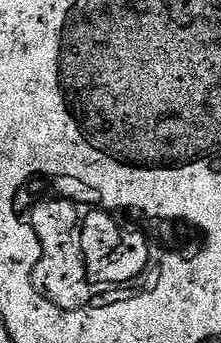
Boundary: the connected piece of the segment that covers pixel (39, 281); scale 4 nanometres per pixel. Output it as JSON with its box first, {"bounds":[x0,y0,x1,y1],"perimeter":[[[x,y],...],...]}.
{"bounds":[29,198,91,312],"perimeter":[[[65,198],[43,200],[29,214],[30,224],[36,230],[41,246],[41,258],[32,274],[33,285],[53,304],[68,312],[90,303],[91,282],[82,275],[82,219],[82,211],[79,212],[76,204]]]}

